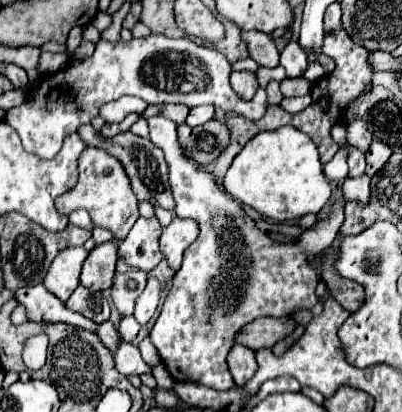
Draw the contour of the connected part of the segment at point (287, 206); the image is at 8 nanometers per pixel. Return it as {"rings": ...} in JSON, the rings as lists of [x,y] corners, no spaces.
{"rings":[[[281,126],[273,132],[253,136],[231,162],[223,186],[239,202],[277,222],[295,220],[309,212],[317,214],[331,196],[331,186],[323,174],[315,144],[293,126]]]}

